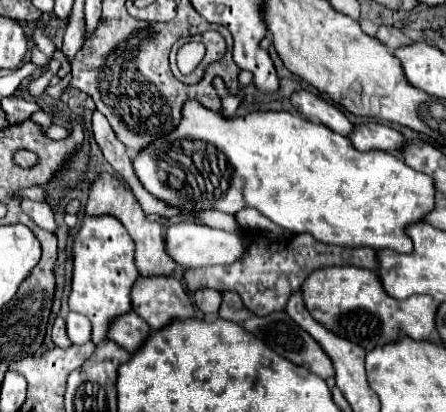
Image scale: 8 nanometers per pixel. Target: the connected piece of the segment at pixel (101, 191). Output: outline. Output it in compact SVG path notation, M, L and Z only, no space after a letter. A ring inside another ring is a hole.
M100 173L92 185L90 185L90 193L88 193L88 201L86 201L86 215L114 215L122 221L122 225L128 229L130 237L136 243L136 267L142 275L174 275L178 265L166 255L164 251L164 229L160 223L152 223L148 221L146 213L142 211L140 203L136 201L134 193L114 175L114 173Z

